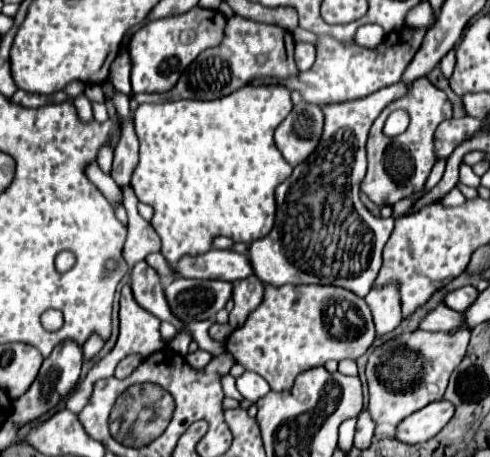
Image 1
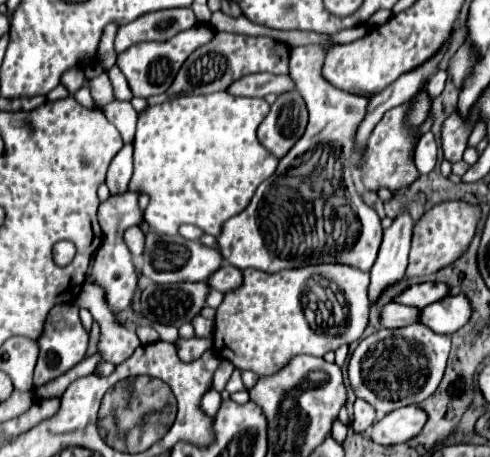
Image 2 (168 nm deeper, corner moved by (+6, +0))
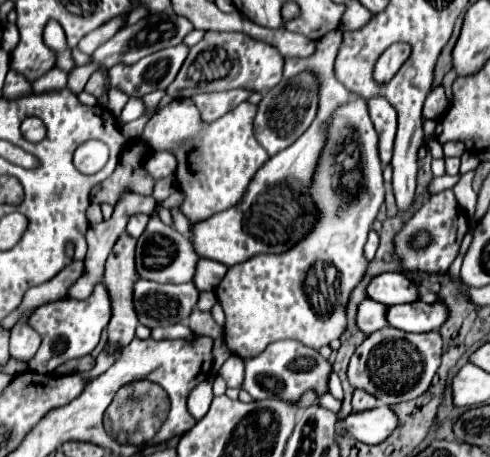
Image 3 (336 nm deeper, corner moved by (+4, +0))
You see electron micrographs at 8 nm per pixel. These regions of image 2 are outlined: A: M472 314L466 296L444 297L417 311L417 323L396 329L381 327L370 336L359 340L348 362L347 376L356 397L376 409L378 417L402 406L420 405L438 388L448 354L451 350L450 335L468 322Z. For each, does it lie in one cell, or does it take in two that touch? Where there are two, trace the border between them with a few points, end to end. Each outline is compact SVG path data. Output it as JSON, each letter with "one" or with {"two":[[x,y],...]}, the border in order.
{"A":{"two":[[417,323],[437,333],[449,335]]}}

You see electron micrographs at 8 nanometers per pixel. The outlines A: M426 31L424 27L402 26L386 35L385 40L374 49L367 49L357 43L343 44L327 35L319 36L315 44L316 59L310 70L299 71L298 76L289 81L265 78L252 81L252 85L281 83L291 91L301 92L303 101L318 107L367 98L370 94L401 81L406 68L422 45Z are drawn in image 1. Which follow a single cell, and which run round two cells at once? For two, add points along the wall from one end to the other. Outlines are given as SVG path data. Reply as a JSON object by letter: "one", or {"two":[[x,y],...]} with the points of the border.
{"A":"one"}

